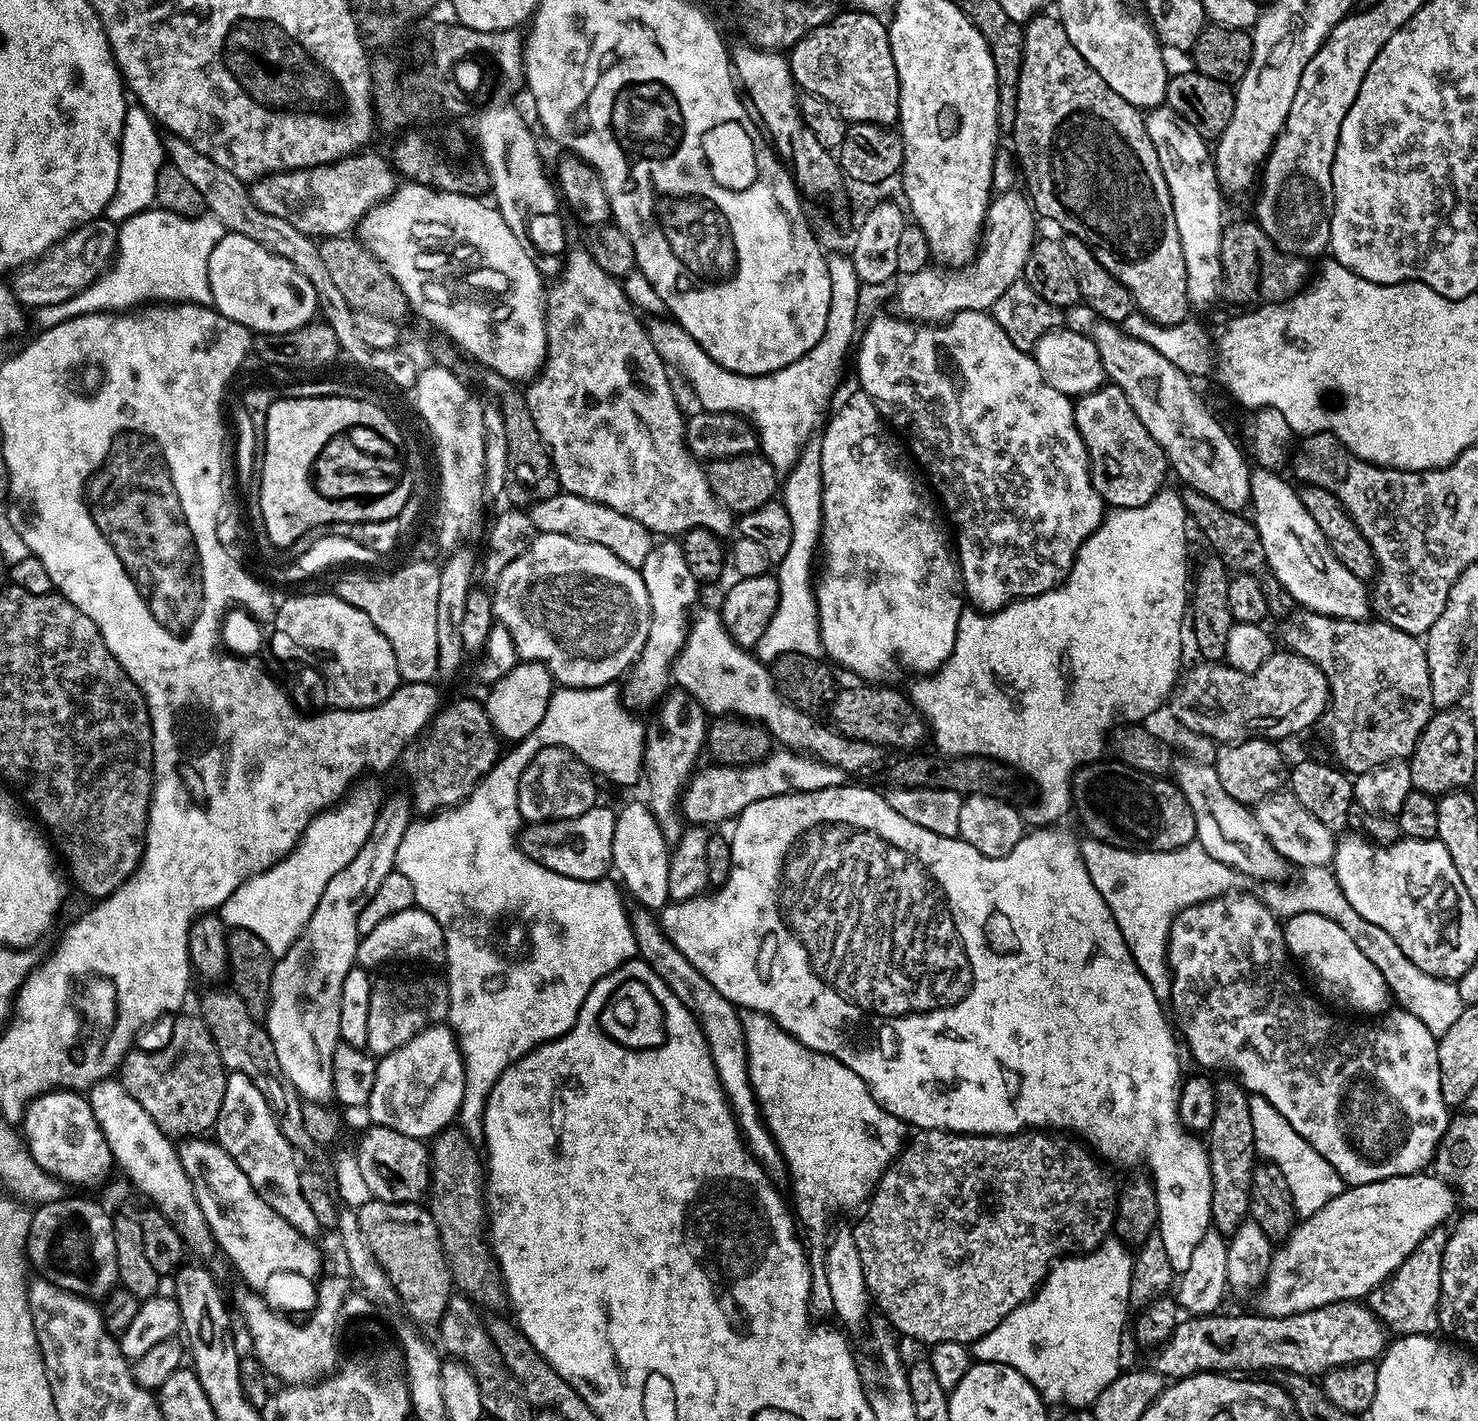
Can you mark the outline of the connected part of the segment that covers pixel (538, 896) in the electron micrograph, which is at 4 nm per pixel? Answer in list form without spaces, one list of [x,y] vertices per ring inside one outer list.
[[[501,755],[496,765],[481,778],[480,783],[473,789],[471,794],[456,805],[455,808],[445,808],[443,812],[425,815],[423,818],[413,819],[406,834],[402,837],[402,842],[398,845],[397,860],[395,864],[395,871],[406,874],[406,879],[410,881],[410,886],[414,886],[414,898],[416,899],[415,907],[426,910],[438,922],[438,926],[442,926],[442,934],[444,935],[444,960],[448,964],[448,972],[446,971],[446,979],[448,982],[448,1018],[447,1023],[450,1025],[453,1032],[456,1033],[456,1041],[460,1043],[460,1053],[464,1059],[464,1097],[460,1103],[460,1115],[458,1117],[459,1127],[463,1128],[464,1133],[473,1138],[480,1138],[484,1135],[484,1107],[488,1101],[490,1090],[494,1086],[494,1082],[498,1082],[500,1075],[508,1069],[511,1064],[516,1060],[520,1060],[528,1052],[533,1052],[539,1044],[546,1044],[550,1040],[556,1040],[560,1036],[565,1036],[566,1033],[574,1026],[574,1022],[580,1013],[582,1002],[586,1002],[586,994],[590,994],[590,990],[603,978],[606,974],[613,972],[615,968],[620,968],[627,964],[629,960],[637,955],[636,943],[634,942],[634,934],[632,933],[632,921],[630,919],[629,909],[624,909],[624,900],[620,897],[621,889],[611,884],[611,879],[605,878],[603,880],[579,880],[578,878],[566,878],[562,874],[558,874],[554,870],[550,870],[546,866],[542,866],[538,862],[534,862],[534,858],[530,858],[526,853],[520,849],[518,843],[518,833],[522,828],[522,819],[519,814],[519,806],[516,802],[517,794],[517,777],[518,777],[518,764],[516,766],[515,760]]]

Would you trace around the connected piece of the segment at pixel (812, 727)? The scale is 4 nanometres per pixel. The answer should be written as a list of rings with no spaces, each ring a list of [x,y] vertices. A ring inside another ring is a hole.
[[[715,607],[704,608],[697,616],[695,613],[691,617],[682,650],[670,665],[670,676],[713,717],[738,716],[751,720],[762,725],[777,745],[810,755],[824,764],[838,766],[846,774],[860,772],[867,764],[878,763],[882,755],[879,744],[855,740],[853,736],[841,736],[835,727],[827,723],[819,724],[811,711],[795,708],[776,690],[776,683],[772,681],[771,671],[765,661],[730,638]]]

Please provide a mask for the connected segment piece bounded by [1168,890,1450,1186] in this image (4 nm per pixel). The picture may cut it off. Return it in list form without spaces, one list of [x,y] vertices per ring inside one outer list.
[[[1233,890],[1223,896],[1216,896],[1212,900],[1203,900],[1201,904],[1192,904],[1189,908],[1183,908],[1174,918],[1174,922],[1170,926],[1170,934],[1168,935],[1168,970],[1172,974],[1172,994],[1170,997],[1170,1008],[1176,1011],[1175,1023],[1178,1025],[1179,1033],[1182,1035],[1182,1040],[1188,1043],[1188,1048],[1192,1051],[1192,1056],[1201,1064],[1201,1069],[1212,1070],[1208,1068],[1233,1068],[1235,1075],[1238,1077],[1241,1084],[1249,1093],[1257,1096],[1264,1096],[1266,1102],[1270,1102],[1270,1106],[1274,1106],[1274,1110],[1278,1110],[1278,1114],[1282,1114],[1282,1118],[1286,1118],[1286,1122],[1290,1122],[1290,1126],[1294,1126],[1294,1130],[1298,1130],[1298,1134],[1302,1134],[1302,1138],[1306,1138],[1306,1142],[1310,1142],[1310,1146],[1314,1146],[1314,1150],[1318,1150],[1318,1154],[1322,1154],[1322,1158],[1326,1158],[1326,1162],[1330,1162],[1330,1166],[1334,1166],[1337,1174],[1343,1178],[1345,1185],[1355,1186],[1357,1184],[1369,1184],[1370,1182],[1378,1182],[1386,1178],[1394,1178],[1395,1176],[1415,1176],[1423,1173],[1424,1168],[1433,1163],[1436,1155],[1436,1149],[1440,1147],[1440,1140],[1444,1137],[1444,1131],[1448,1128],[1450,1119],[1450,1105],[1442,1098],[1442,1078],[1440,1077],[1440,1067],[1438,1066],[1438,1037],[1430,1034],[1430,1030],[1426,1030],[1426,1026],[1422,1026],[1422,1022],[1410,1012],[1405,1012],[1403,1008],[1396,1006],[1393,1007],[1393,1012],[1389,1011],[1387,1014],[1381,1015],[1373,1024],[1347,1024],[1346,1021],[1336,1021],[1326,1009],[1325,1005],[1321,1003],[1315,995],[1311,996],[1310,993],[1304,989],[1305,977],[1299,971],[1291,972],[1288,969],[1290,965],[1290,957],[1288,954],[1288,947],[1286,946],[1286,938],[1284,937],[1283,923],[1268,909],[1267,904],[1259,895],[1256,896],[1239,896],[1239,891]]]

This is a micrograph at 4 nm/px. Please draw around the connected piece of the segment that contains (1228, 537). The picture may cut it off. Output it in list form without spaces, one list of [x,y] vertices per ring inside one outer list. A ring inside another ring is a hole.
[[[1185,487],[1182,495],[1184,510],[1190,517],[1191,523],[1193,525],[1196,523],[1204,531],[1205,538],[1212,543],[1211,551],[1223,562],[1229,573],[1245,572],[1254,578],[1258,578],[1258,582],[1262,582],[1262,594],[1266,594],[1269,613],[1273,617],[1287,617],[1293,611],[1294,601],[1291,594],[1279,584],[1278,578],[1271,572],[1271,568],[1267,564],[1266,553],[1262,548],[1261,539],[1258,536],[1258,530],[1253,521],[1247,515],[1234,510],[1226,510],[1226,506],[1218,506],[1218,502],[1214,502],[1214,498],[1206,498],[1203,492],[1193,488]]]

